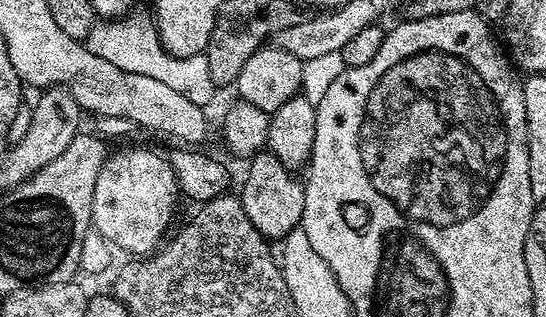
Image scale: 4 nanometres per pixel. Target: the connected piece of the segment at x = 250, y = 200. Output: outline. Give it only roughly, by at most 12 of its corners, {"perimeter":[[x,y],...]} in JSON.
{"perimeter":[[274,154],[248,159],[239,197],[266,240],[303,216],[302,179]]}

